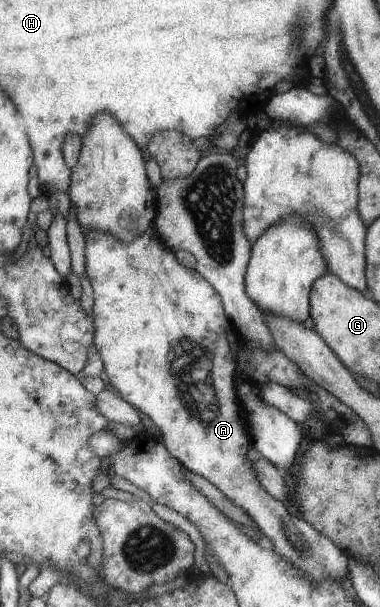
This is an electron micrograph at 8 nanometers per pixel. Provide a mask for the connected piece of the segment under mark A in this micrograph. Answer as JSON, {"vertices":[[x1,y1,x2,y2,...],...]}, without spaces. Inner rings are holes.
{"vertices":[[153,223,131,242,122,242,104,230,89,230,84,232,84,243,84,275,93,288,91,310,96,327,95,348,114,391,128,405,151,418,174,459,241,507,269,540,283,547,287,541,294,543,295,549,279,549,283,558,302,570,310,580,321,581,330,576,341,582,347,572,347,555,311,525,293,517,283,503,270,497,263,490,254,466,245,459,249,449,249,425,237,401,238,393,235,393,239,339,235,329,229,329,231,323,214,287,201,274,177,262,175,252,162,241]]}

